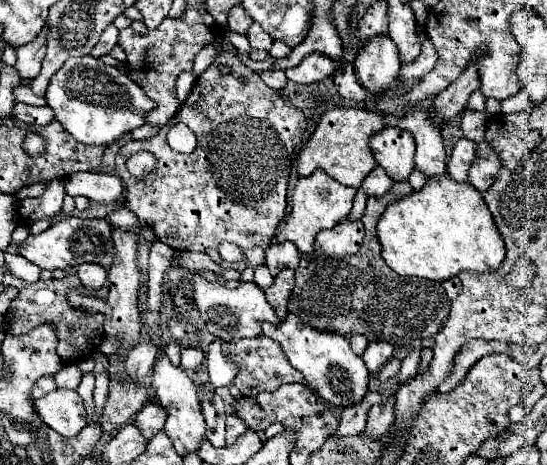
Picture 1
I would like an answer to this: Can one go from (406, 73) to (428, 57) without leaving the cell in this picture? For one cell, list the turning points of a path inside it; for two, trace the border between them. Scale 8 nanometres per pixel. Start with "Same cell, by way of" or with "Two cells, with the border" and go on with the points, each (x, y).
Same cell, by way of (419, 67)

